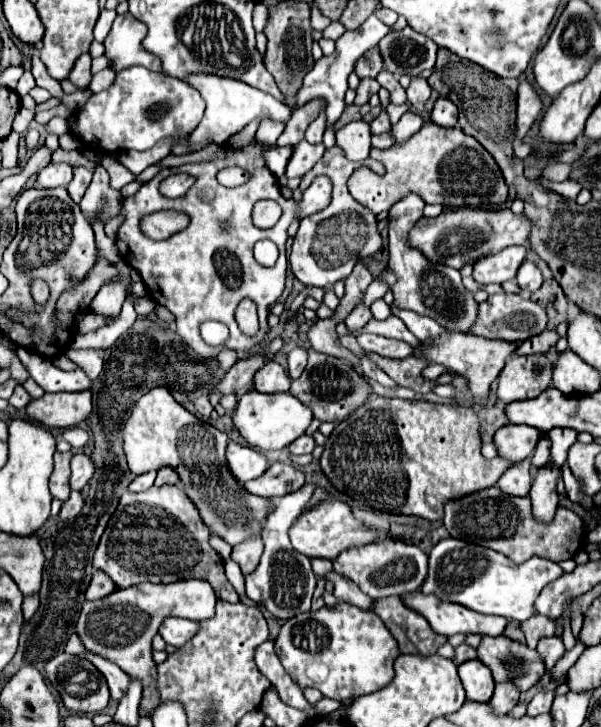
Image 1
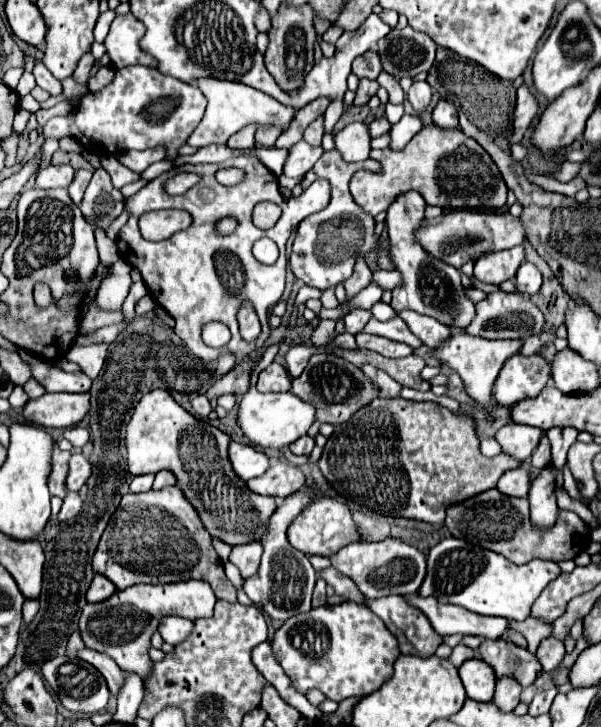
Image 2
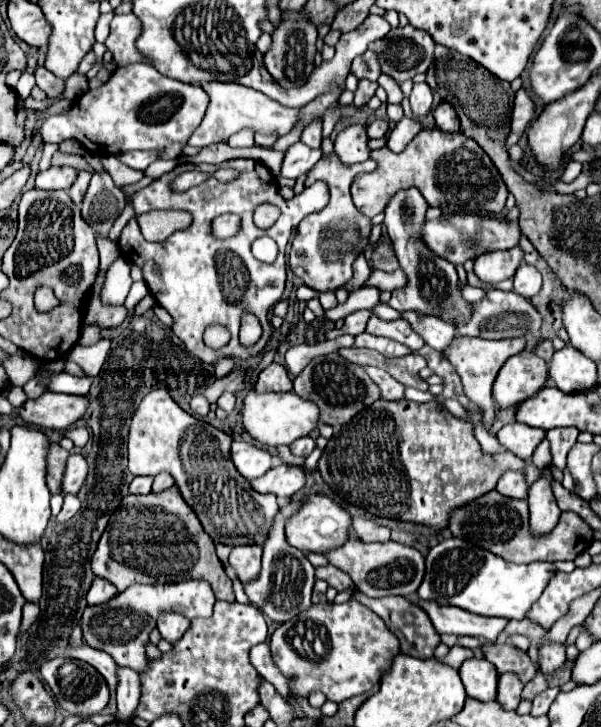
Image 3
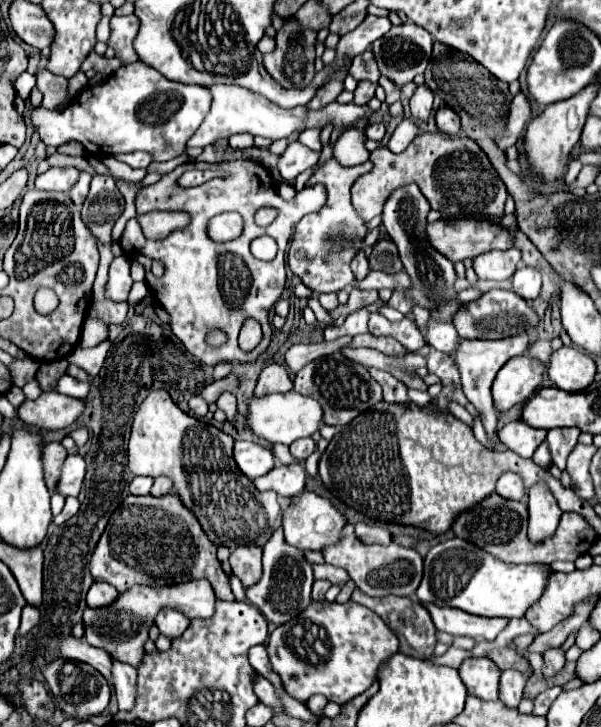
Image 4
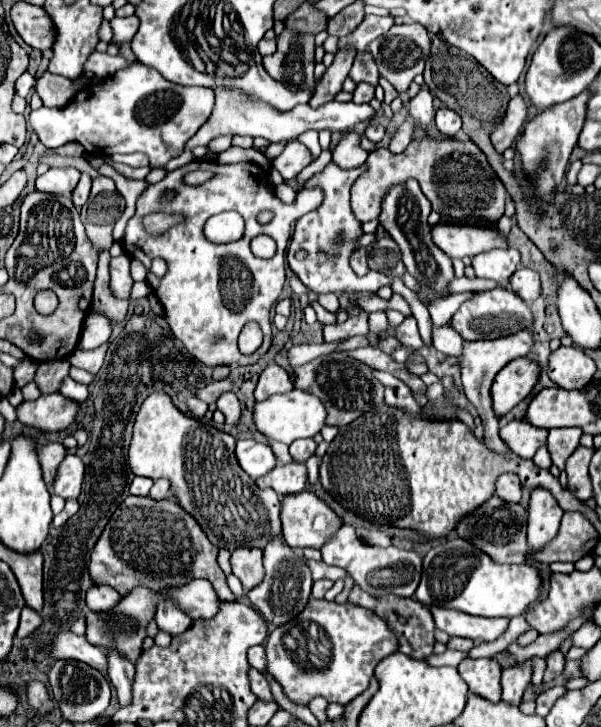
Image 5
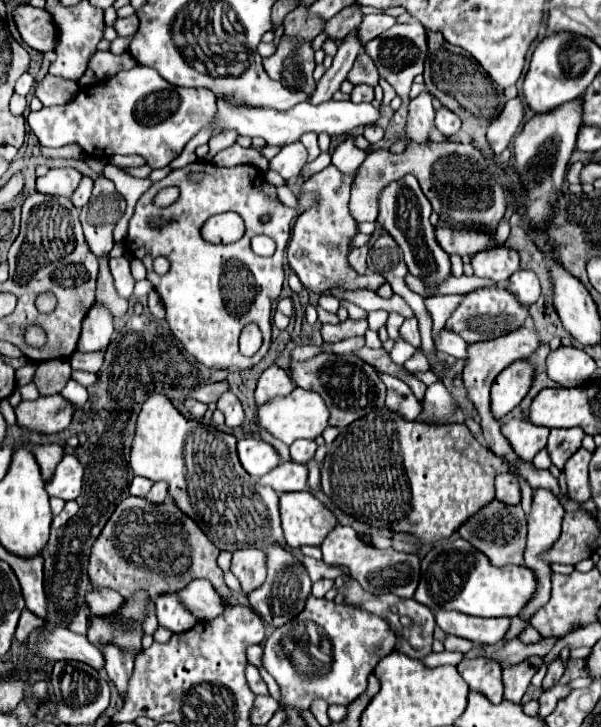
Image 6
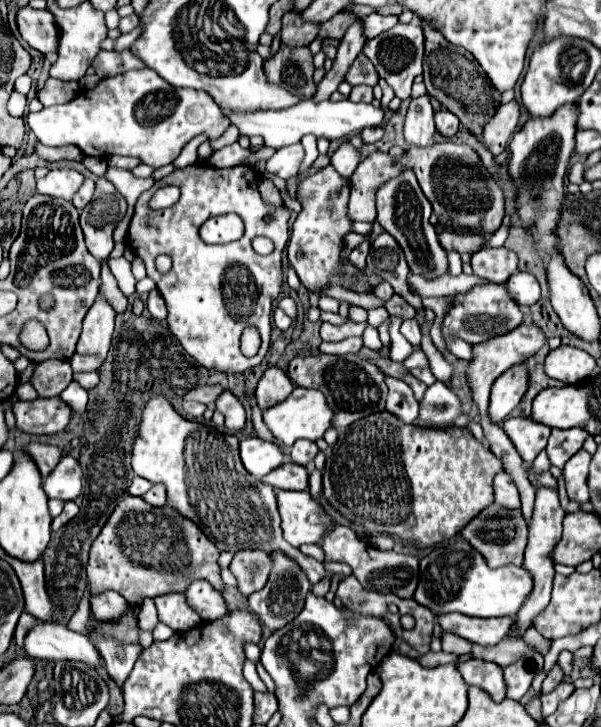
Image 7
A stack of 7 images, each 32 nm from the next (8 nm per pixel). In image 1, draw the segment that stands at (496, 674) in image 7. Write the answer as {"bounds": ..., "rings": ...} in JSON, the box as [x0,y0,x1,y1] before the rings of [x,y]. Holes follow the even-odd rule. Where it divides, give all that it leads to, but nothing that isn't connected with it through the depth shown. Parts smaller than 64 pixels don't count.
{"bounds":[458,660,494,702],"rings":[[[468,660],[458,666],[458,674],[466,690],[466,700],[488,702],[492,698],[494,680],[492,680],[492,672],[488,672],[484,664],[480,664],[478,660]]]}

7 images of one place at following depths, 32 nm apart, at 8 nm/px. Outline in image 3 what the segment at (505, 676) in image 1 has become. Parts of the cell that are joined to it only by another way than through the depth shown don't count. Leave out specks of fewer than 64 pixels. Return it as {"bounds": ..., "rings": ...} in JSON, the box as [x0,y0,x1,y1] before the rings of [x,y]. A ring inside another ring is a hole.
{"bounds":[484,646,536,682],"rings":[[[490,646],[490,648],[484,648],[484,658],[490,660],[498,672],[516,672],[522,682],[528,682],[534,672],[536,672],[536,666],[530,662],[528,654],[514,648],[514,646]]]}

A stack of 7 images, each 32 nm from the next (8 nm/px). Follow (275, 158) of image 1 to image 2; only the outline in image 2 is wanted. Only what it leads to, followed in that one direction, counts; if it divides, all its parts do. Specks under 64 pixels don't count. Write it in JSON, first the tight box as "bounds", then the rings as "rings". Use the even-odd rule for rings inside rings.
{"bounds":[248,148,288,176],"rings":[[[252,148],[252,150],[248,150],[248,154],[254,154],[256,158],[260,158],[264,162],[264,166],[272,174],[280,176],[288,150],[278,150],[278,148]]]}

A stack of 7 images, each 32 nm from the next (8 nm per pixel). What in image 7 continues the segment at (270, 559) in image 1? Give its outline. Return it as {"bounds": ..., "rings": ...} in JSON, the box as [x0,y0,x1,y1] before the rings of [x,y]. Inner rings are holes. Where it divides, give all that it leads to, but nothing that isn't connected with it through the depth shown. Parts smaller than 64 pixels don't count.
{"bounds":[248,552,310,632],"rings":[[[272,552],[272,558],[274,558],[274,568],[270,572],[270,578],[260,592],[254,592],[248,598],[248,610],[260,620],[260,624],[264,628],[274,632],[274,630],[280,630],[286,624],[290,624],[300,614],[300,610],[304,608],[304,598],[310,590],[310,582],[306,578],[306,574],[288,556],[284,556],[280,552]]]}

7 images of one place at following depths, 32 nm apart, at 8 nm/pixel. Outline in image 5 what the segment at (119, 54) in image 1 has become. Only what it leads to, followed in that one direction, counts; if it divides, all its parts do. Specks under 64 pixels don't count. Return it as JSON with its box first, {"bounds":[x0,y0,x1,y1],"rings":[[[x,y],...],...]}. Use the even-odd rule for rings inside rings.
{"bounds":[112,16,138,60],"rings":[[[128,16],[128,18],[114,18],[112,22],[112,30],[114,30],[114,38],[112,42],[122,42],[120,46],[120,54],[126,56],[128,60],[136,60],[132,50],[130,50],[130,40],[134,38],[136,30],[138,30],[138,16]]]}

